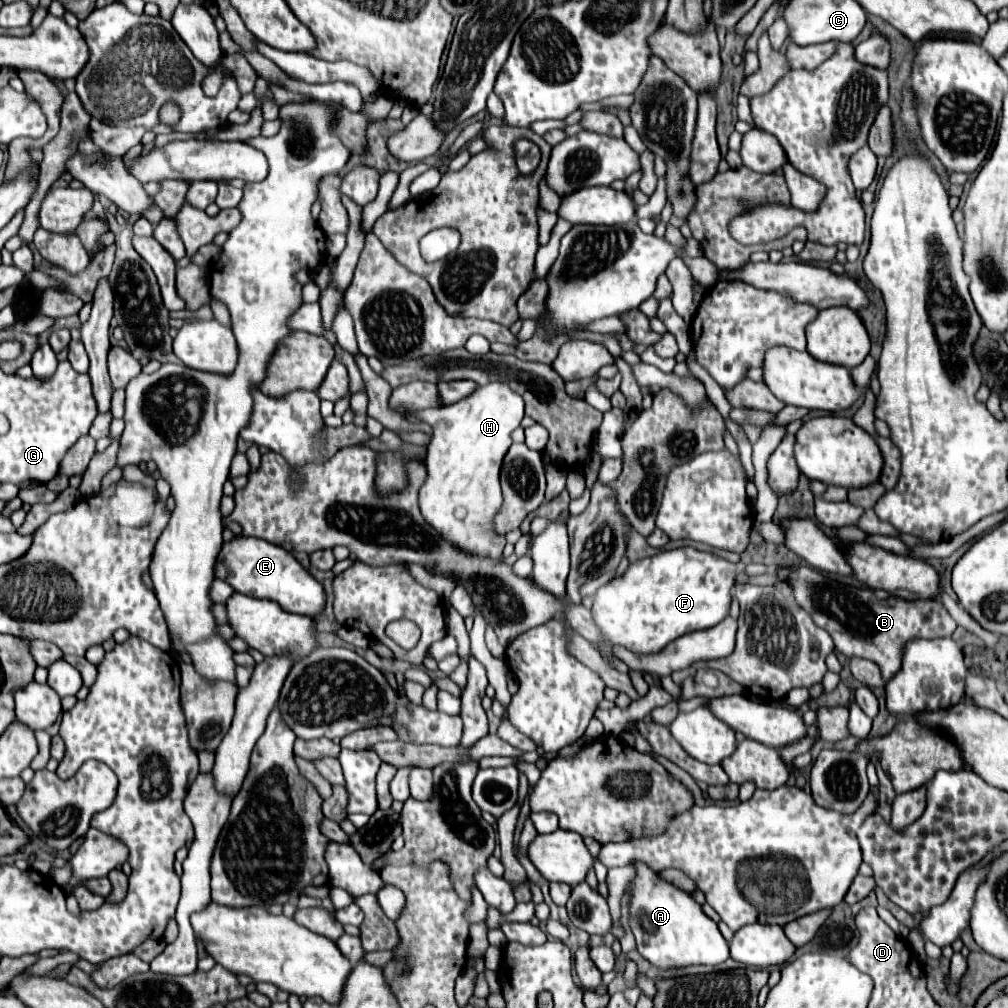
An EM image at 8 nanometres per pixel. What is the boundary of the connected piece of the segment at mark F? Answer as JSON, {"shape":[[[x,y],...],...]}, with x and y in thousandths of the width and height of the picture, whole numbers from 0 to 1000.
{"shape":[[[684,542],[656,548],[626,560],[616,573],[596,581],[590,589],[588,613],[604,637],[626,643],[626,647],[632,647],[632,649],[650,649],[678,629],[684,629],[689,625],[701,625],[703,621],[709,621],[711,617],[715,617],[723,609],[729,569],[731,569],[731,562],[727,558],[721,558],[705,548],[695,548]]]}

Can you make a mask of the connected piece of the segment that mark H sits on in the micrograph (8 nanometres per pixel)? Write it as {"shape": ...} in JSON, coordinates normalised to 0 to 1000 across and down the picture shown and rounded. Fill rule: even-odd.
{"shape":[[[485,379],[481,383],[475,383],[467,393],[445,401],[438,405],[426,405],[416,407],[412,413],[416,413],[420,419],[428,421],[430,435],[426,438],[424,448],[424,474],[420,482],[416,484],[416,504],[426,522],[430,522],[439,536],[445,536],[451,544],[479,554],[495,554],[501,542],[501,532],[493,530],[489,526],[491,510],[495,508],[499,500],[497,482],[495,482],[495,470],[499,454],[507,442],[507,429],[517,421],[519,417],[519,397],[517,393],[511,393],[505,383],[497,379]]]}

